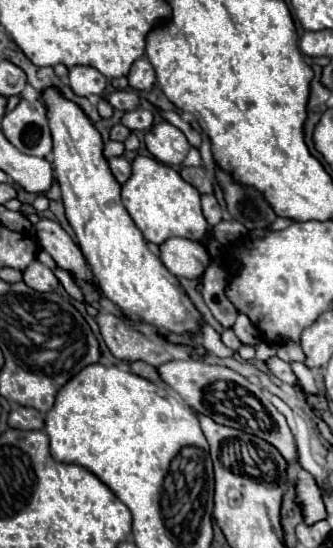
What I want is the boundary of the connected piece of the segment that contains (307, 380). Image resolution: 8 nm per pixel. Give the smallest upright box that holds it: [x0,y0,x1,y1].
[291,363,317,393]

